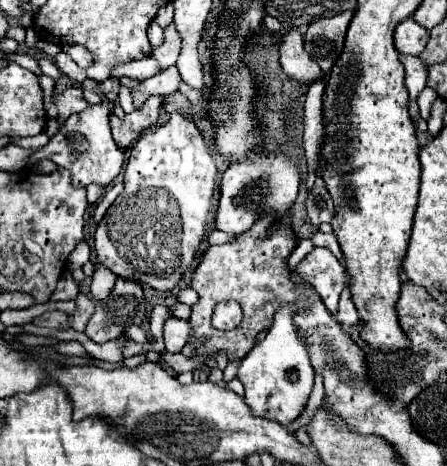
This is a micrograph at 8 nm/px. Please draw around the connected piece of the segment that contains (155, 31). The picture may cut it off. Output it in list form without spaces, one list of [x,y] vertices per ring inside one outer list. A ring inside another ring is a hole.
[[[153,22],[153,24],[149,26],[147,36],[149,36],[149,42],[151,42],[151,48],[153,48],[153,50],[163,44],[163,28],[161,28],[157,22]]]

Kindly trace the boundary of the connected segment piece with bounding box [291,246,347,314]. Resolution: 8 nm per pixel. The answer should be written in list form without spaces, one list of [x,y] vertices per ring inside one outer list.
[[[315,246],[293,270],[293,282],[303,280],[309,282],[315,292],[325,302],[331,314],[337,312],[339,294],[347,284],[347,270],[339,264],[339,260],[321,246]]]

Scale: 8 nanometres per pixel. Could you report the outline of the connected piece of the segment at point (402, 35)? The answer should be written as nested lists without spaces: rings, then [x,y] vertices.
[[[405,18],[395,28],[395,48],[401,54],[413,54],[419,56],[427,44],[429,32],[421,28],[413,18]]]

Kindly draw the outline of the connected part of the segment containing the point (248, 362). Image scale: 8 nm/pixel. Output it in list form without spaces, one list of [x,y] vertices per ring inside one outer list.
[[[283,304],[275,312],[273,326],[269,328],[265,340],[253,346],[253,350],[243,358],[237,372],[239,380],[245,386],[245,402],[251,406],[251,412],[255,416],[273,418],[285,426],[301,414],[313,390],[313,374],[315,372],[309,362],[309,346],[301,336],[299,326],[295,326],[295,312],[291,304]]]

